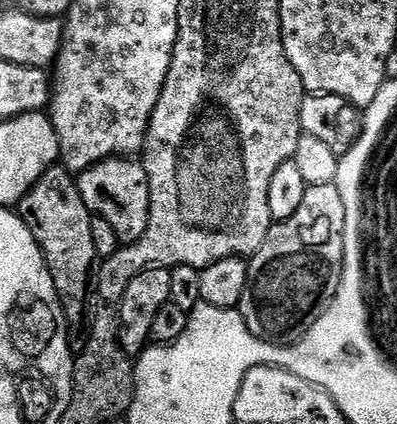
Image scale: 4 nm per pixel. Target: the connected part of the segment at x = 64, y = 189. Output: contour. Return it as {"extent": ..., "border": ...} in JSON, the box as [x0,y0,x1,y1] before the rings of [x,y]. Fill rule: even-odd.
{"extent":[16,167,100,334],"border":[[[64,167],[48,170],[31,187],[28,195],[24,195],[24,199],[18,202],[16,212],[28,231],[32,231],[44,255],[69,332],[81,334],[87,328],[86,307],[90,303],[92,282],[100,258],[92,243],[92,215],[80,195],[75,174],[69,173]]]}

